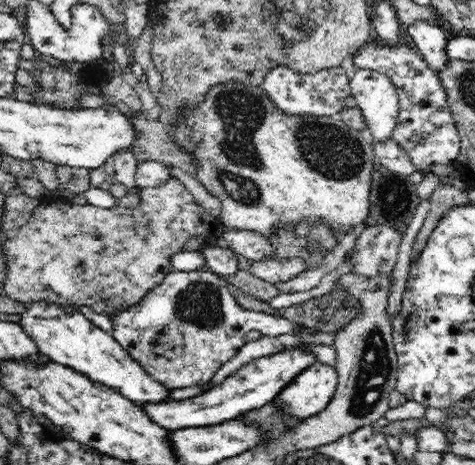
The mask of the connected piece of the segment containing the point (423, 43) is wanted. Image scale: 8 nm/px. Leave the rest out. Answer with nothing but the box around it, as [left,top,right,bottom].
[406,21,449,74]

